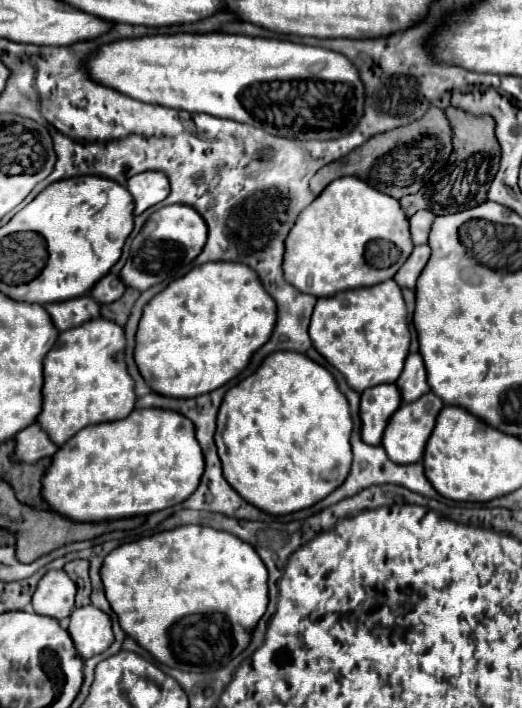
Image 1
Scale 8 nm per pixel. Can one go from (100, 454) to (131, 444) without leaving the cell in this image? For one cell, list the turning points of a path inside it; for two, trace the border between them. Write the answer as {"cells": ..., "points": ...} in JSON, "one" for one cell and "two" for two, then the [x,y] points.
{"cells":"one","points":[[101,454],[118,440]]}

